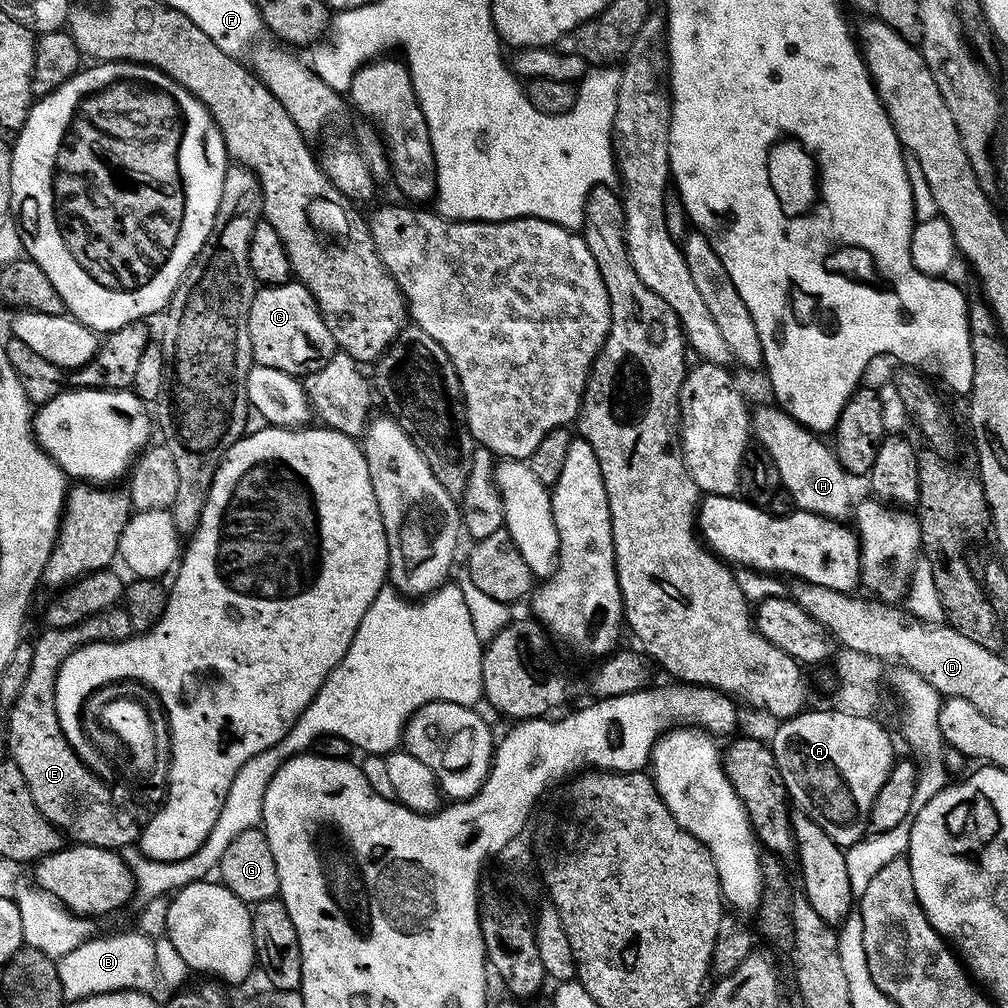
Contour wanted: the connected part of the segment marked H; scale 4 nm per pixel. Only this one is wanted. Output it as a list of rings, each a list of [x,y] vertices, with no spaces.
[[[770,404],[758,409],[754,408],[750,416],[750,430],[757,445],[767,450],[774,464],[778,467],[781,487],[794,498],[799,511],[818,513],[828,519],[845,519],[847,513],[851,513],[854,499],[852,491],[864,484],[863,479],[856,475],[850,475],[838,462],[835,451],[828,445],[822,444],[821,440],[811,429],[805,428],[792,416],[786,415],[778,406]]]

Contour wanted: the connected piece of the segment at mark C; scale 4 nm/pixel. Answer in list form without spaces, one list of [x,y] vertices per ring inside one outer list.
[[[299,282],[257,287],[248,315],[248,329],[253,361],[262,366],[284,371],[292,377],[303,378],[311,372],[322,370],[322,366],[326,366],[326,362],[330,362],[330,358],[338,350],[310,290],[306,290],[306,286]]]

